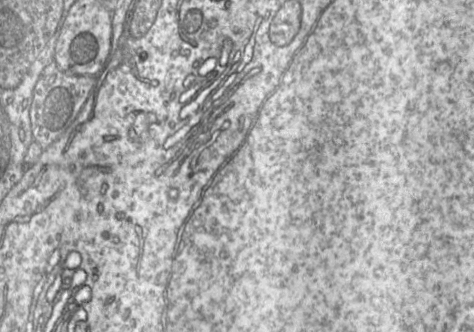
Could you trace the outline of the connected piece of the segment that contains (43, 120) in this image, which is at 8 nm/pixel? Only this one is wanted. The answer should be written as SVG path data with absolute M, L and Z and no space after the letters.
M55 61L47 65L34 87L30 107L33 138L45 149L76 119L97 83L97 76L68 74Z

